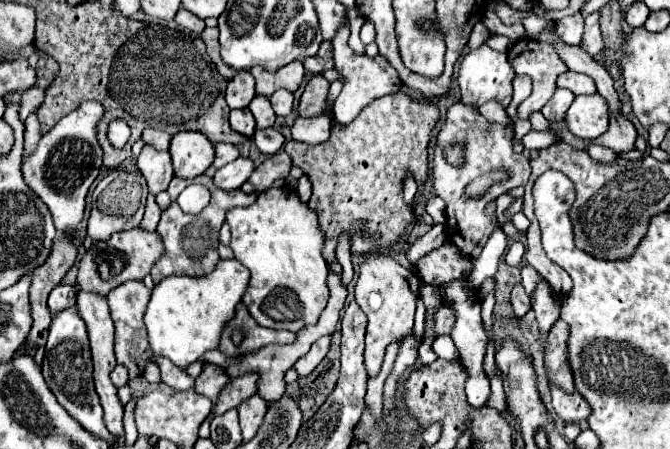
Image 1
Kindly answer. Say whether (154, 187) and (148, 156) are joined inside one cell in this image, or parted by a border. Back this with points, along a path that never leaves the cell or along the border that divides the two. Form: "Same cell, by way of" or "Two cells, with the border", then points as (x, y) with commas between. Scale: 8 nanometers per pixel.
Same cell, by way of (157, 171)

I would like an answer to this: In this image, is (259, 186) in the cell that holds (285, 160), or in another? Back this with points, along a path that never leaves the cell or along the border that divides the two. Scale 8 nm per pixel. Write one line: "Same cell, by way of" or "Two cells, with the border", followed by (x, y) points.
Same cell, by way of (272, 171)

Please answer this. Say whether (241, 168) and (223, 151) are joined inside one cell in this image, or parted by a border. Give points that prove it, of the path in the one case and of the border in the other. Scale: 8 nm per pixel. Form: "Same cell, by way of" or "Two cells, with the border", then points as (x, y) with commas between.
Two cells, with the border (217, 169), (220, 169), (221, 167), (228, 165), (229, 163), (231, 163), (231, 161), (234, 161), (235, 159), (238, 159), (240, 157)

